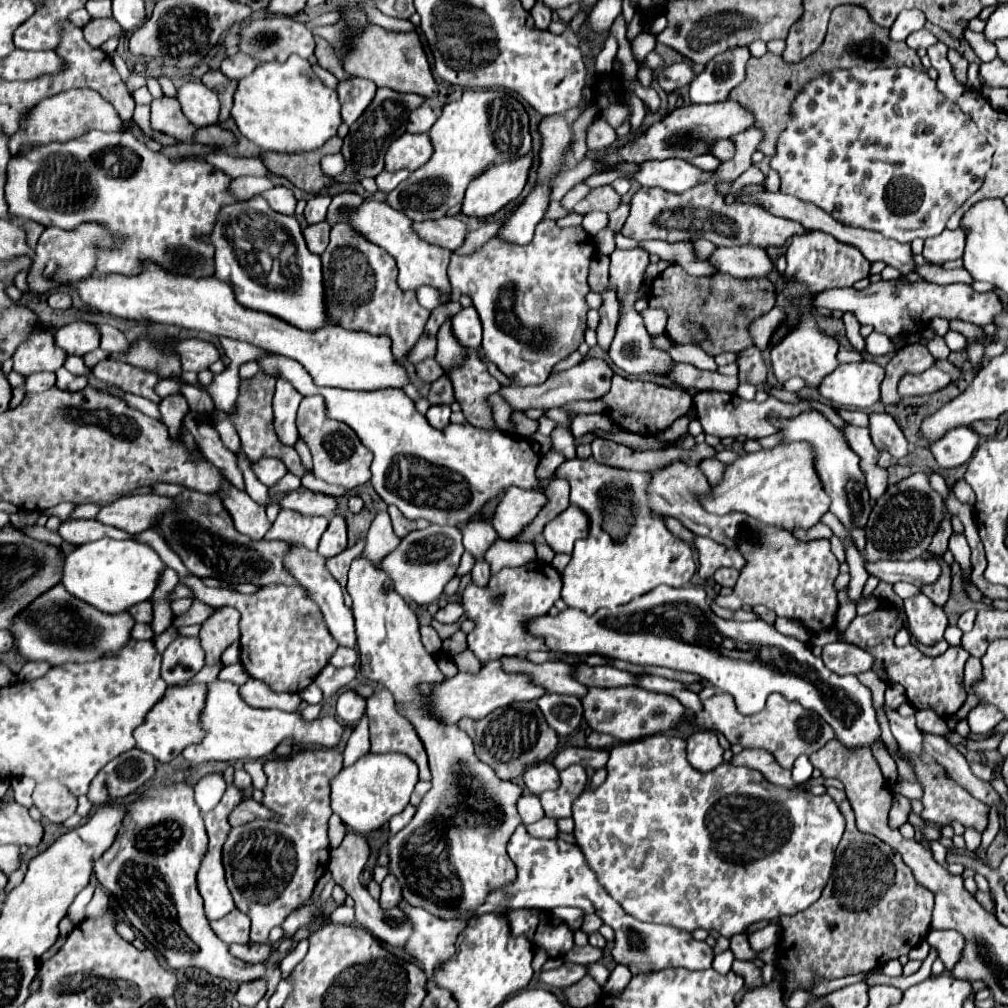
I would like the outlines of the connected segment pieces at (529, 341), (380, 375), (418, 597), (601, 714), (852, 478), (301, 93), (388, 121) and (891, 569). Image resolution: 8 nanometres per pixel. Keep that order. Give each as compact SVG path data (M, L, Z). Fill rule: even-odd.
M541 221L529 245L513 245L499 237L485 241L479 249L469 255L451 253L447 277L455 293L471 295L473 307L477 309L483 325L483 349L489 361L493 361L505 375L515 373L519 385L541 385L553 367L569 357L583 343L587 327L589 305L585 301L589 289L589 263L595 257L595 241L583 229L577 227L557 227L555 221ZM525 295L539 295L539 307L527 309L523 303Z
M147 265L147 271L139 277L123 277L119 273L111 273L97 279L83 279L73 285L77 287L81 299L99 311L135 321L151 321L205 331L209 335L245 341L265 351L295 359L307 369L307 373L313 377L313 383L319 387L379 391L403 389L411 383L403 365L393 357L391 339L387 335L347 333L339 327L319 327L315 331L297 329L293 325L287 325L285 321L279 321L279 317L243 309L235 301L235 295L231 295L231 287L215 277L195 281L193 277L173 277L169 273L163 273L163 269Z
M429 525L427 529L411 531L409 535L405 535L397 545L397 549L393 549L375 565L387 575L395 593L399 593L405 601L413 601L425 607L429 603L435 603L441 597L443 587L455 577L461 553L463 543L461 543L461 531L457 527Z
M641 687L635 689L589 689L587 697L581 699L585 709L585 719L589 727L597 733L607 733L617 741L635 741L653 733L669 731L677 727L685 713L683 705L673 695L653 693Z
M807 411L803 415L797 415L793 419L775 421L779 425L781 433L785 435L785 441L807 441L815 449L815 465L817 473L823 481L823 487L827 495L833 499L831 513L843 523L847 531L863 529L867 525L871 505L869 505L869 493L863 481L863 473L859 469L859 457L847 449L847 441L843 441L843 433L819 411Z
M291 55L285 63L261 63L237 83L231 117L243 137L275 153L299 153L323 147L341 125L339 99L315 77L311 63Z
M387 87L377 89L377 95L371 101L371 105L349 127L349 133L343 139L341 153L345 155L345 163L347 163L343 175L363 179L363 177L375 177L379 171L383 171L383 159L385 159L383 151L387 151L387 147L405 133L405 125L407 125L407 117L411 113L411 109L417 109L423 101L425 99L421 99L419 95L403 95L403 93L395 93Z
M931 557L913 561L875 561L875 563L865 561L865 569L869 575L877 579L885 577L887 583L907 581L919 589L925 585L933 585L941 575L939 561Z

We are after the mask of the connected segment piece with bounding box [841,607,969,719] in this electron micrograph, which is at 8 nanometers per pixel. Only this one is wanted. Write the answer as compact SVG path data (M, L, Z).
M881 607L865 617L855 617L843 631L843 641L857 645L859 649L873 655L873 671L885 683L899 683L905 687L907 701L915 709L933 709L939 717L951 717L965 703L967 693L963 691L963 667L969 653L961 647L949 647L936 657L923 655L917 647L895 647L893 637L903 627L905 615L899 615L895 607Z

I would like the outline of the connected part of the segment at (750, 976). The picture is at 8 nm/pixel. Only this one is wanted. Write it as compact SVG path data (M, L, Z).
M735 961L731 967L735 973L743 973L745 977L745 985L743 989L735 995L735 1005L739 1005L739 1001L743 999L743 995L751 989L757 989L757 983L763 983L761 979L761 969L753 963L753 961Z

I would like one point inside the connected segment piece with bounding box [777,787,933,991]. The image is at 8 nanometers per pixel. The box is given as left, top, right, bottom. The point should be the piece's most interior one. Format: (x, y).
(877, 912)

